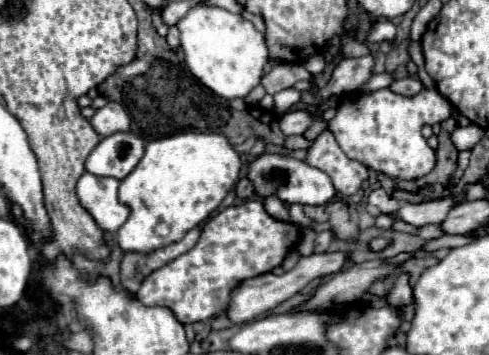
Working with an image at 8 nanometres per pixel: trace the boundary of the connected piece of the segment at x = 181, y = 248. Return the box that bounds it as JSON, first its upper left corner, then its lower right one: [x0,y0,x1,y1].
[121,227,201,295]

